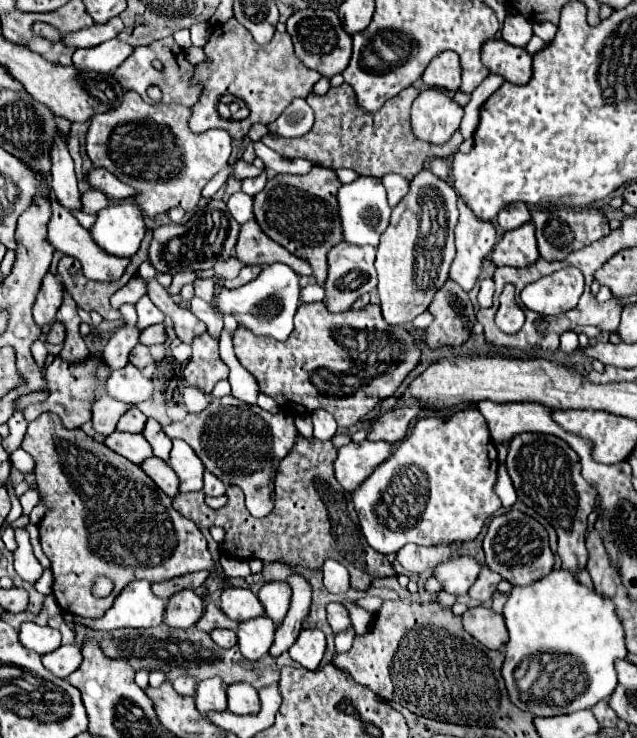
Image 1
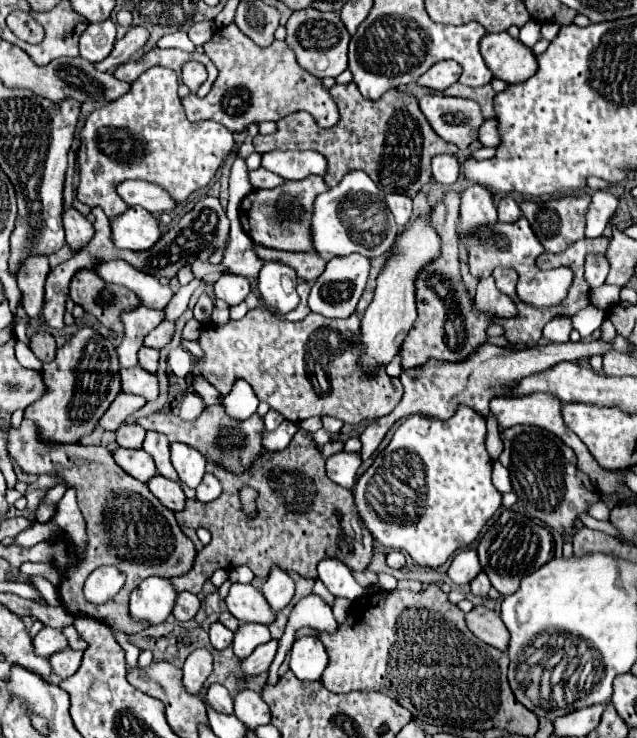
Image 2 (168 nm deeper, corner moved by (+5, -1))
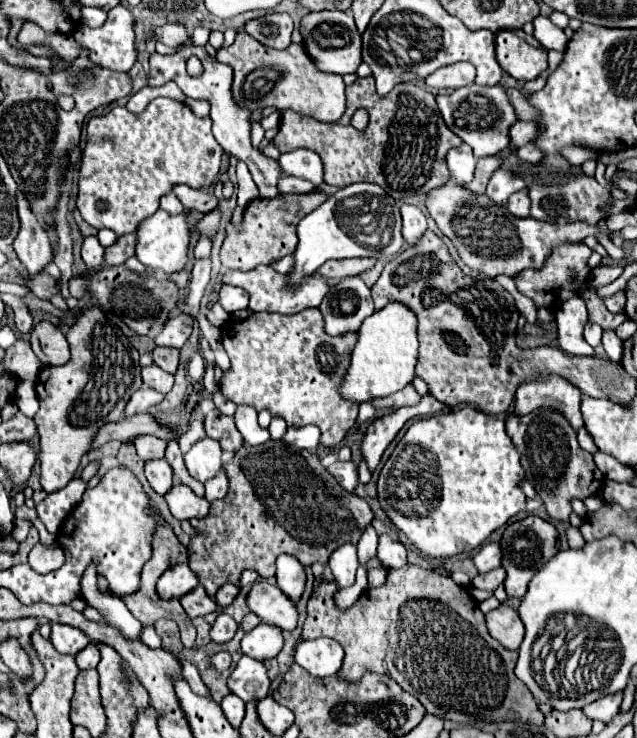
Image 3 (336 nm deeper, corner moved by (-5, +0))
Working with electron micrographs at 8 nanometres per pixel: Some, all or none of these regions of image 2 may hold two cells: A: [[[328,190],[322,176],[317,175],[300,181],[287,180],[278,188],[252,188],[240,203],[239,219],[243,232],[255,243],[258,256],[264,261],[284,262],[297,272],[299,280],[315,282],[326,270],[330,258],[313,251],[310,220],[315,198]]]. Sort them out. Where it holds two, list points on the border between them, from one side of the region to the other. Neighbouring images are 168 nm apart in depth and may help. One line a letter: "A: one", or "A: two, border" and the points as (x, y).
A: two, border (255, 245), (259, 244), (286, 251), (312, 251)

